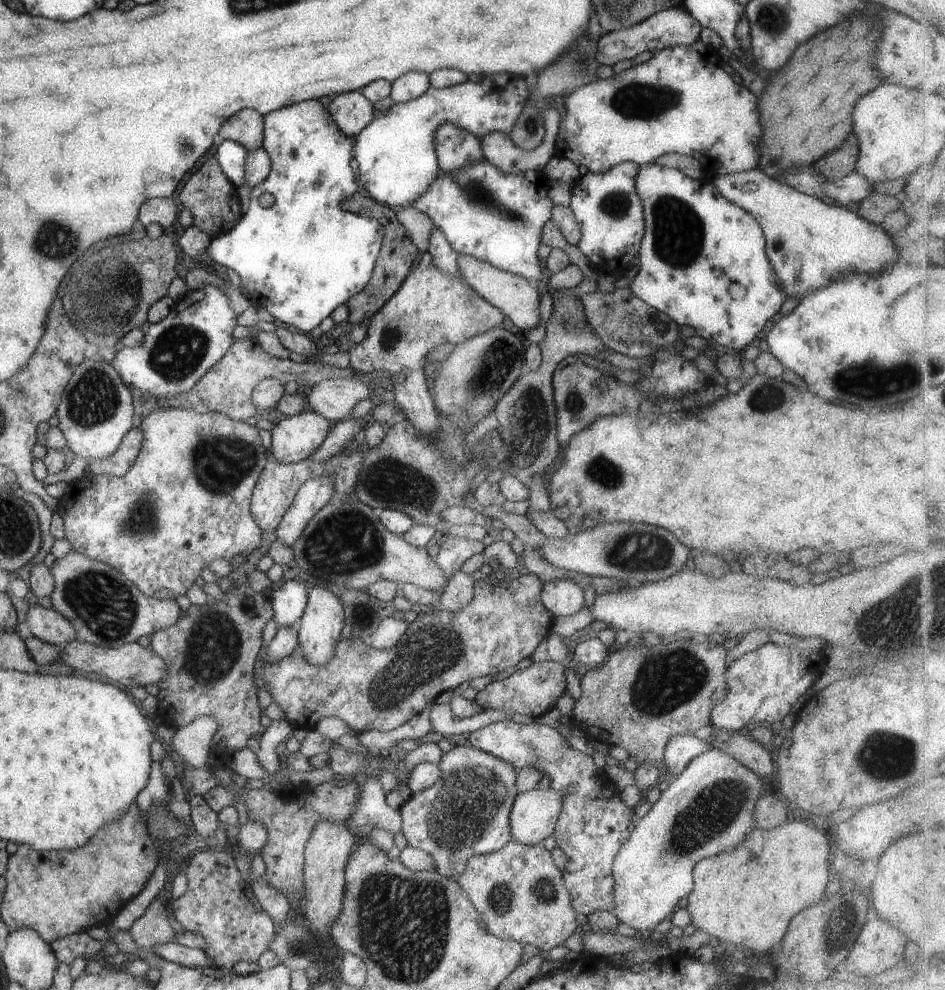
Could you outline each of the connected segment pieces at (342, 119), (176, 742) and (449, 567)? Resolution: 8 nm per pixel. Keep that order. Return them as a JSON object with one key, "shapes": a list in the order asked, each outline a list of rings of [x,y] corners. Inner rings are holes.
{"shapes":[[[[355,90],[339,94],[327,107],[340,130],[352,139],[358,136],[376,115],[373,104]]],[[[202,715],[178,728],[171,744],[171,753],[182,767],[206,770],[211,742],[218,728],[213,716]]],[[[450,537],[440,545],[439,553],[434,559],[445,575],[450,578],[456,571],[460,571],[460,567],[466,560],[474,554],[483,552],[484,548],[482,541]]]]}

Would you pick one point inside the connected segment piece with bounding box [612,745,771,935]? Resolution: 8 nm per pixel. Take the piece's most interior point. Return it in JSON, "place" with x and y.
{"place":[709,808]}

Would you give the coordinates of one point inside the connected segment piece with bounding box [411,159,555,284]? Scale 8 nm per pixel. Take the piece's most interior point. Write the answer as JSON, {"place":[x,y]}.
{"place":[497,217]}

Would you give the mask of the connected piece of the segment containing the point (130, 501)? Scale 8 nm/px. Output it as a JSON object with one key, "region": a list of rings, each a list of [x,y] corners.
{"region":[[[170,407],[151,412],[148,416],[136,421],[144,435],[143,447],[136,457],[134,464],[122,476],[113,474],[84,477],[81,482],[72,482],[63,497],[58,500],[58,506],[64,522],[65,538],[70,541],[72,550],[118,569],[127,576],[144,596],[155,599],[176,599],[186,595],[188,589],[196,582],[196,578],[209,568],[213,560],[223,558],[233,563],[234,556],[246,555],[245,558],[260,546],[262,529],[252,516],[250,505],[254,487],[266,463],[271,459],[270,453],[264,446],[258,428],[248,425],[245,421],[228,418],[222,413],[197,413],[192,409],[177,409]]]}

